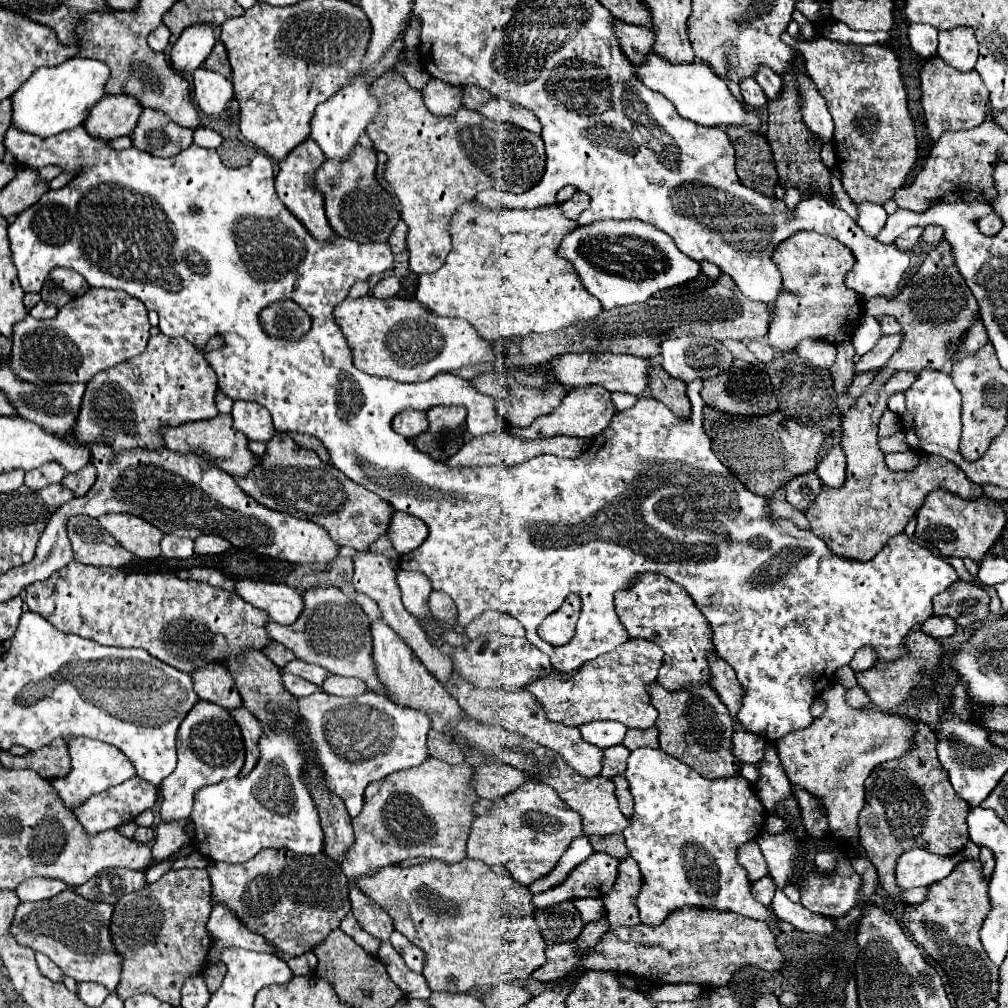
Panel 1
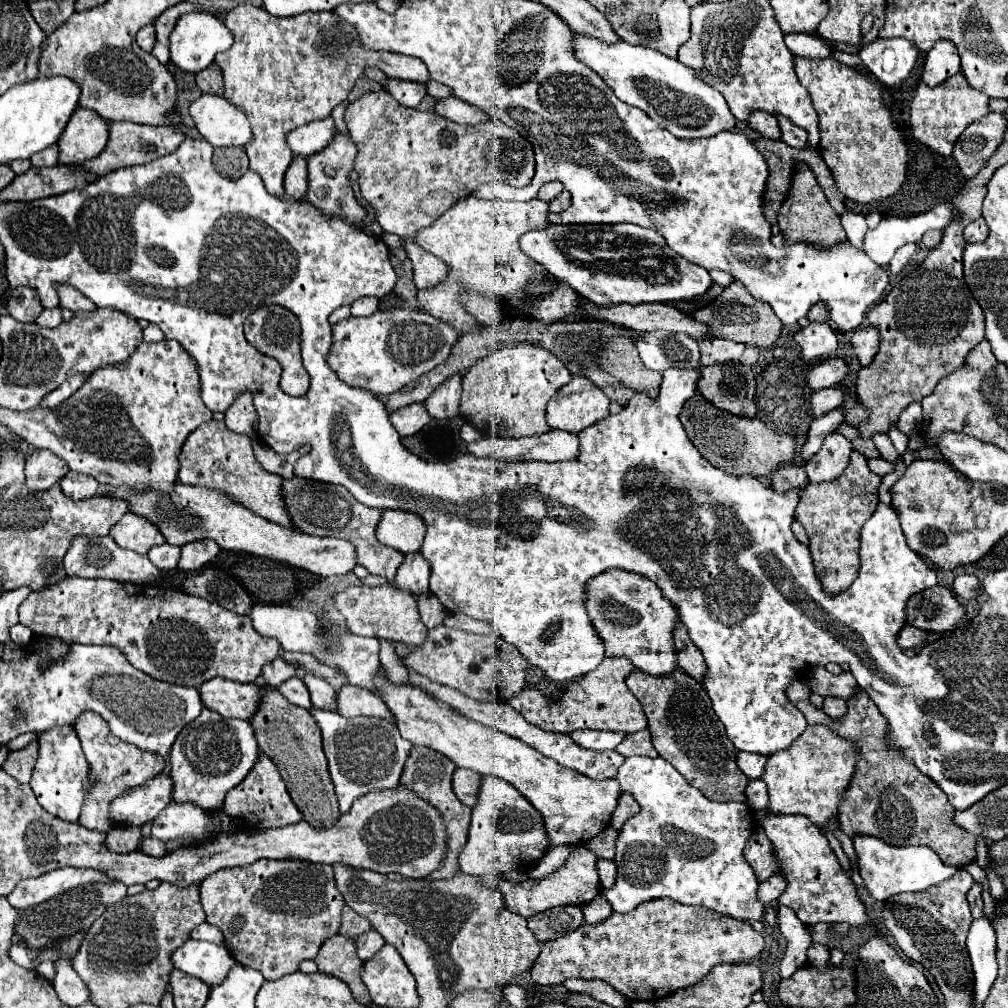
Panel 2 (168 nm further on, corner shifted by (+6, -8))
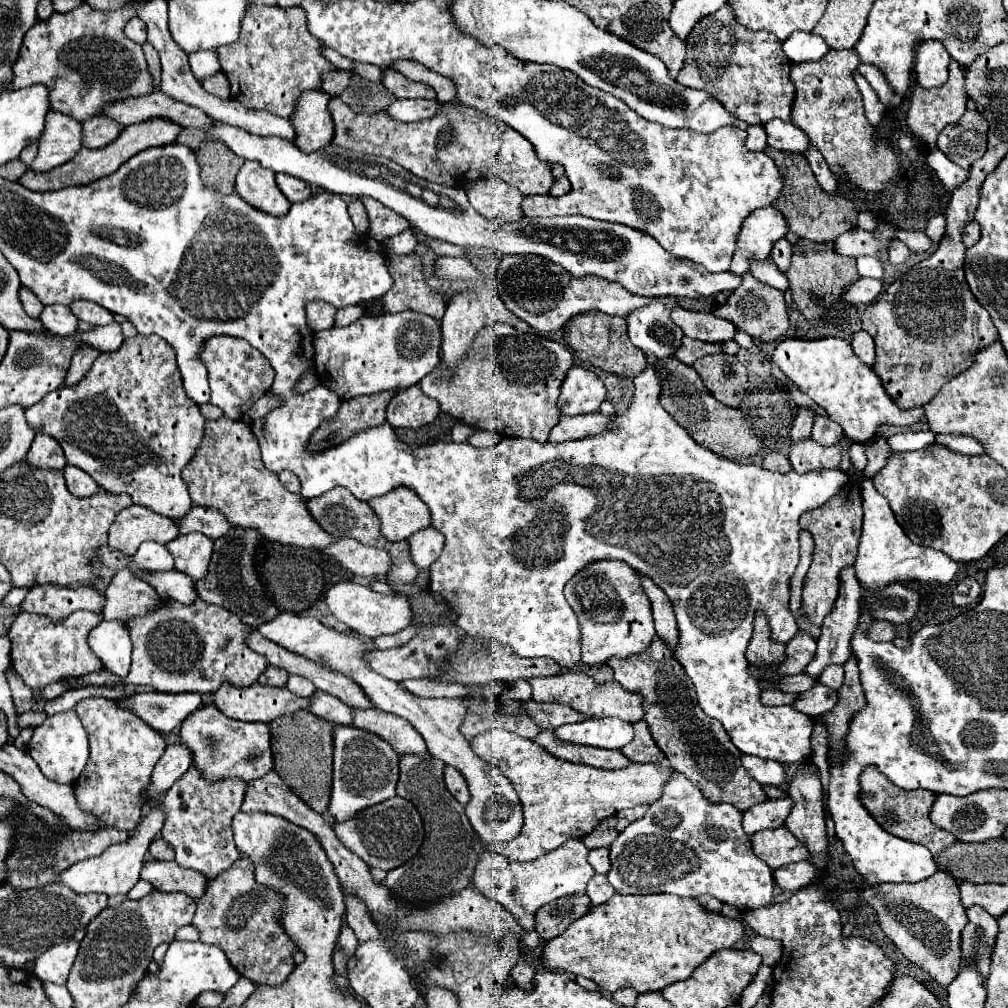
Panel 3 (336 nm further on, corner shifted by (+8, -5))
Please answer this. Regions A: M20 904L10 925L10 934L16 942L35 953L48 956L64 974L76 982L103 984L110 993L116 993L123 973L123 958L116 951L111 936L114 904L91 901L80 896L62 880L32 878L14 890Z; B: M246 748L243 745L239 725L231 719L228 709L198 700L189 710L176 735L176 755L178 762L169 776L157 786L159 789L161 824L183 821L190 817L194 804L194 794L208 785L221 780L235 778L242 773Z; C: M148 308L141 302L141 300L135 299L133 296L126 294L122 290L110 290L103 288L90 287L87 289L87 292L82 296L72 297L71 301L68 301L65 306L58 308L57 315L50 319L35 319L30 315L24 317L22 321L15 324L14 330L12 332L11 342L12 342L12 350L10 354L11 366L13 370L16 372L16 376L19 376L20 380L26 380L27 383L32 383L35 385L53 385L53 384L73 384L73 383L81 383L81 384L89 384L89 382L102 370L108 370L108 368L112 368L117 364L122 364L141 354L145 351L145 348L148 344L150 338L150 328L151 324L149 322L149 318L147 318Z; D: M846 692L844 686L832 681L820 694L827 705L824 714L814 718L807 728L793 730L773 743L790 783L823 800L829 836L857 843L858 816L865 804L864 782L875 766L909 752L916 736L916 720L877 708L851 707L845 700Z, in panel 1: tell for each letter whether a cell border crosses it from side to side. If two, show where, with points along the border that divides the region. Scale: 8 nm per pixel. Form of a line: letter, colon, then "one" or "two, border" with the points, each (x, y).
A: two, border (67, 886), (46, 899), (20, 903)
B: one
C: one
D: one

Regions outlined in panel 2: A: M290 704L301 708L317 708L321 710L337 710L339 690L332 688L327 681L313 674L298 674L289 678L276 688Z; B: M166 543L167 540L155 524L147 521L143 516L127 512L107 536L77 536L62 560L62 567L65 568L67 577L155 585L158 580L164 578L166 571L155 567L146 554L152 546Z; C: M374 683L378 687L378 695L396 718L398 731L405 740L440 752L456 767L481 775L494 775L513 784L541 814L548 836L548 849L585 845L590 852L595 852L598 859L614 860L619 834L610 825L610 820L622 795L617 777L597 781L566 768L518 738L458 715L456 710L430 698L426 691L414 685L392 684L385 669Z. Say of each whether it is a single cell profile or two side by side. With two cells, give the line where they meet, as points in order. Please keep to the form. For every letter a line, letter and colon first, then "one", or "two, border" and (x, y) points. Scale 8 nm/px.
A: two, border (301, 674), (300, 676), (308, 690), (312, 707)
B: two, border (108, 534), (121, 547), (145, 555)
C: two, border (610, 825), (596, 835), (583, 844)

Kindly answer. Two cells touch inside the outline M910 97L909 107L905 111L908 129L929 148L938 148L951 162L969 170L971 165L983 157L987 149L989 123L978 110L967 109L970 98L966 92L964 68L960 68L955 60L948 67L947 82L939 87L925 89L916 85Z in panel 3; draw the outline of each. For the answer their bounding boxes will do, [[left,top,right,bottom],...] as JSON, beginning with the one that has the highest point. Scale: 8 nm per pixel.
[[905,60,970,148],[937,110,989,170]]

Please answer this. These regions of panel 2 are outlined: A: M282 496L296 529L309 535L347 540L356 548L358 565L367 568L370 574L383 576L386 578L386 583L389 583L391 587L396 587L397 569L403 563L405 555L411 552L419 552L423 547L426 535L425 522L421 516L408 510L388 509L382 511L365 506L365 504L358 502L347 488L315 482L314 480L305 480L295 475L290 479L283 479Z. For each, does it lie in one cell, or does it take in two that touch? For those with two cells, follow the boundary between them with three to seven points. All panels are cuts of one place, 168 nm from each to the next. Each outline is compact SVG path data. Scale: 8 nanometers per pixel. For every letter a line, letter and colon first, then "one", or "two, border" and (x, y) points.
A: two, border (382, 511), (380, 520), (376, 525), (375, 536), (384, 545), (395, 547), (404, 555)

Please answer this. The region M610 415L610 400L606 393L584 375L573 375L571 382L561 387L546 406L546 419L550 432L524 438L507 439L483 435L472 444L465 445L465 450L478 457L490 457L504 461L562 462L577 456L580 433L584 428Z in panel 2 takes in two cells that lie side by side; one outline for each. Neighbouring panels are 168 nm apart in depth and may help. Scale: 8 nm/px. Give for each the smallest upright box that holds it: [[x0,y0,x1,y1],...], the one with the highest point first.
[[546,375,610,435],[465,429,580,462]]

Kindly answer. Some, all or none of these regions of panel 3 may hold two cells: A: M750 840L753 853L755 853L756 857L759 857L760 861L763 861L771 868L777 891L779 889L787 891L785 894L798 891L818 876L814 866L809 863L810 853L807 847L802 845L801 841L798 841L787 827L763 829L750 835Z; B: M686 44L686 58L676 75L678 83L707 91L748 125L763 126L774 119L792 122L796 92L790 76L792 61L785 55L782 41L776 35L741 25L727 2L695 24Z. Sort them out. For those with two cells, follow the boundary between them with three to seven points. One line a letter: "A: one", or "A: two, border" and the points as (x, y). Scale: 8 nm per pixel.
A: two, border (808, 860), (789, 862), (772, 870)
B: one

